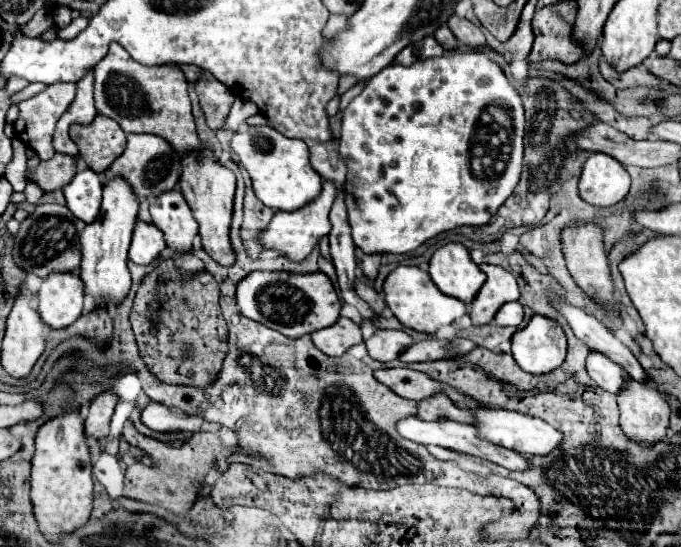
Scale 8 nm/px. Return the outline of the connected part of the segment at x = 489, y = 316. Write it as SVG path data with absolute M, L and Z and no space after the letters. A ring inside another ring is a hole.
M481 263L481 271L487 275L487 281L483 283L481 291L475 295L475 299L469 305L471 307L469 317L475 327L491 323L501 305L519 299L517 281L507 269L499 265Z

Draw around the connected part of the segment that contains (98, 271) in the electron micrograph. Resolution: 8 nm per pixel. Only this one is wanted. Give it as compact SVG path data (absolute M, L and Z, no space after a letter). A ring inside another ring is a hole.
M113 177L109 179L109 183L103 185L103 203L101 203L101 211L97 219L91 225L87 225L85 231L81 233L81 253L83 253L81 279L85 283L85 291L95 297L97 305L105 305L107 301L113 301L119 305L121 303L119 299L125 297L131 289L131 275L127 269L127 249L131 243L133 227L137 223L137 211L139 211L139 199L133 193L133 187L129 187L129 183L123 177Z

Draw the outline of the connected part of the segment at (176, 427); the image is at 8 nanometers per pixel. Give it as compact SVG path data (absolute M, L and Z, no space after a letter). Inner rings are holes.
M151 403L143 409L143 423L147 427L151 427L157 433L165 433L165 431L189 431L189 433L197 433L201 429L203 419L201 417L177 417L171 415L163 405L159 403Z

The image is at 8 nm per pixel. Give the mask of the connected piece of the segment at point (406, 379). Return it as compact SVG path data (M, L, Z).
M379 369L373 373L373 377L377 381L381 381L383 385L387 385L393 393L397 393L403 399L411 399L411 401L421 401L437 391L447 391L447 395L453 399L453 403L457 399L461 399L461 393L455 389L447 389L443 383L431 379L425 373L419 371L411 371L411 369Z

